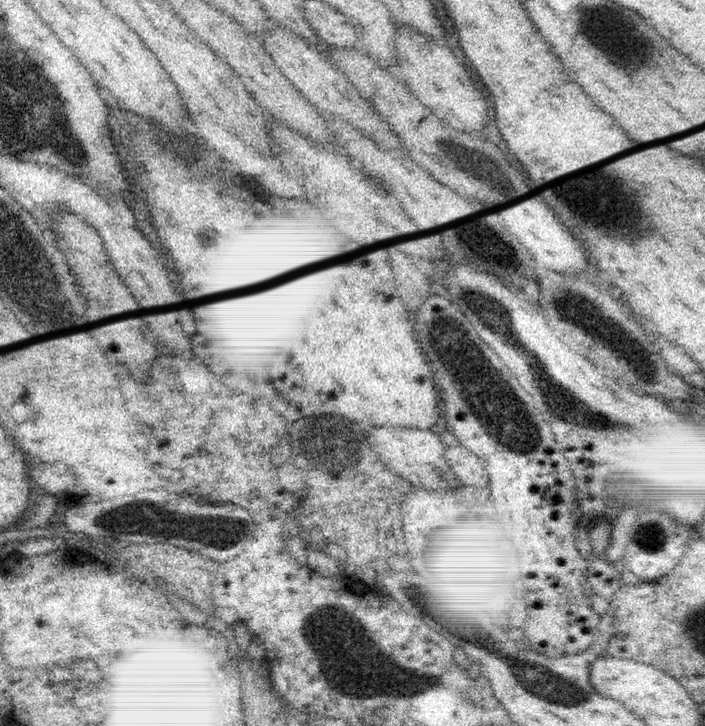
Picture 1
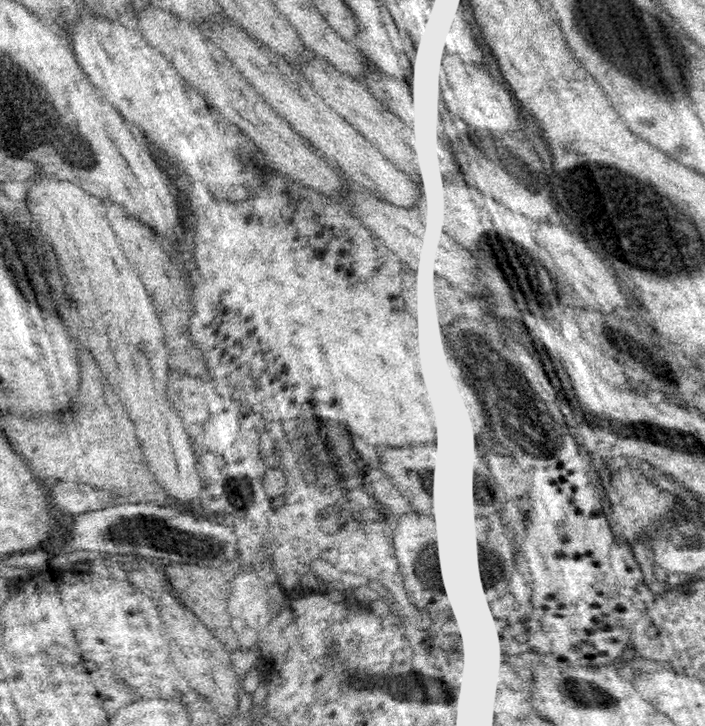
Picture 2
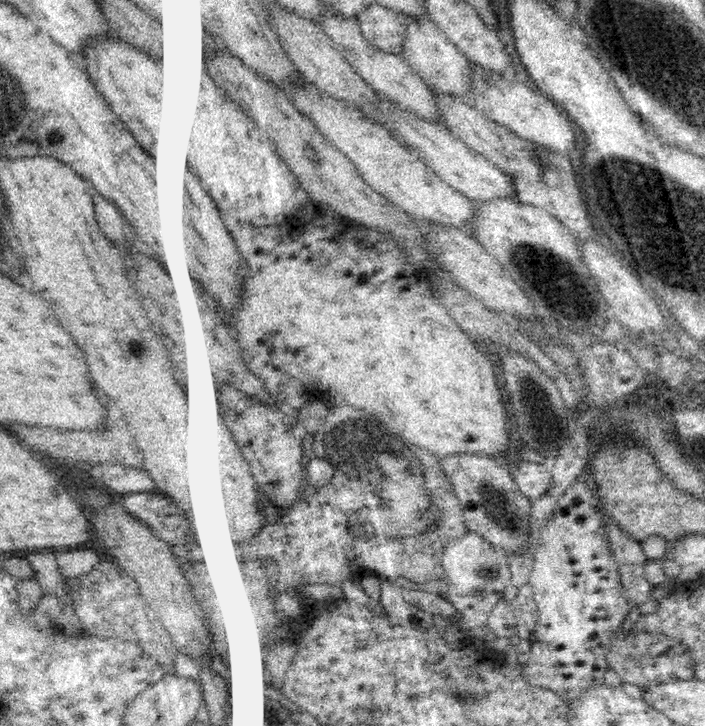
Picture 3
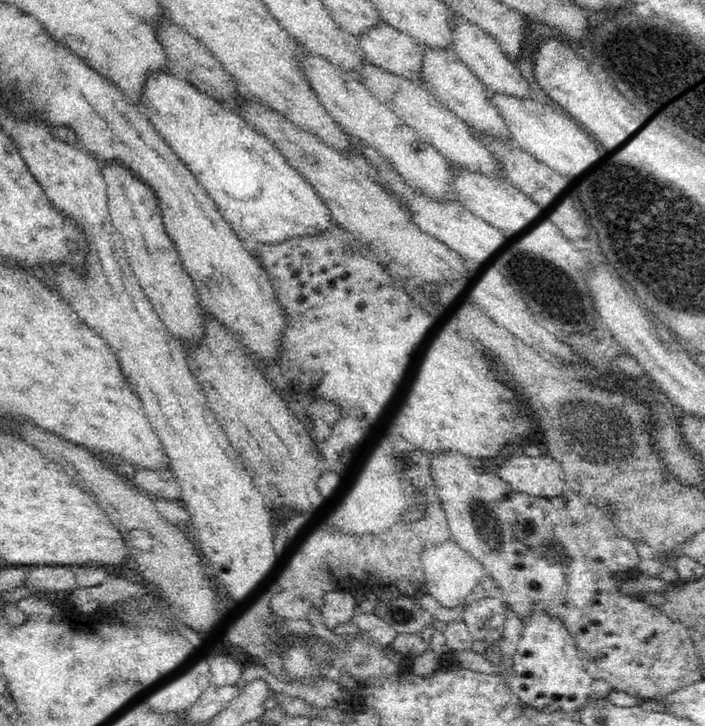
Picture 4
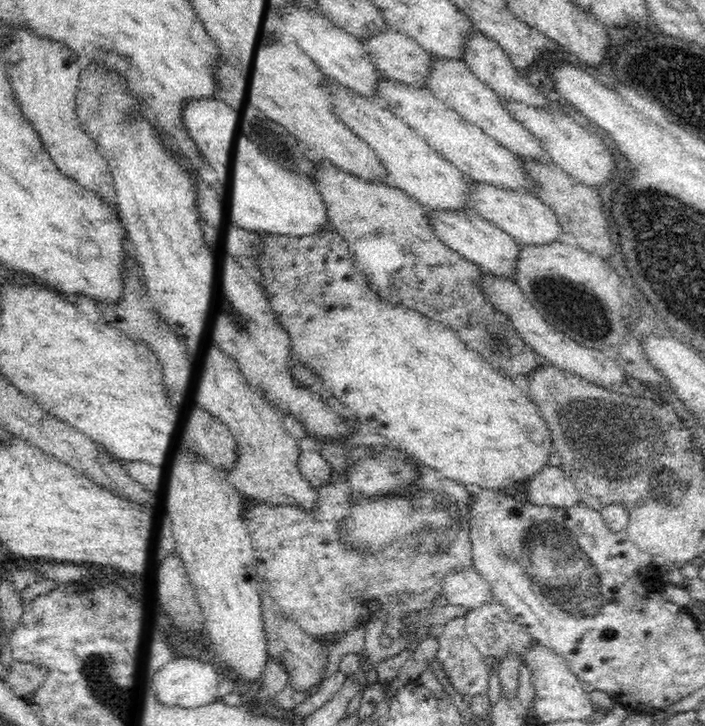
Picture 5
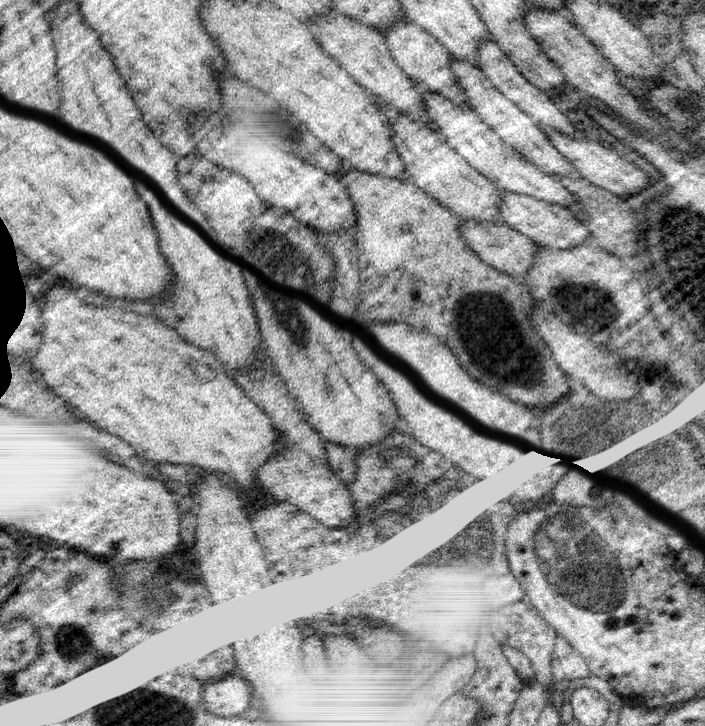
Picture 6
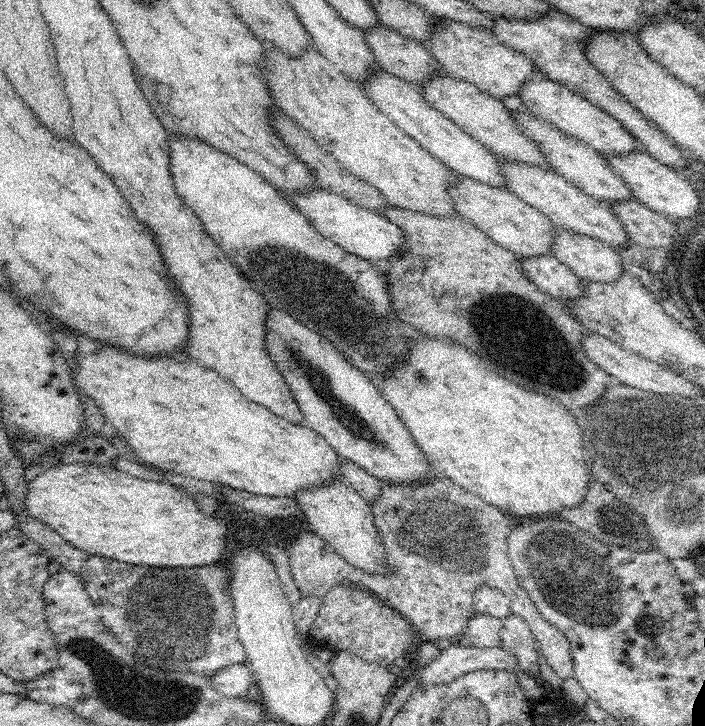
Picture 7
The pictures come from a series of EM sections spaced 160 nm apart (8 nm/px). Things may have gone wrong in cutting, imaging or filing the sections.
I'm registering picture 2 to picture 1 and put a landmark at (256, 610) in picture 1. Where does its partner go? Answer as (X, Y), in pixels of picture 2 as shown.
(255, 627)

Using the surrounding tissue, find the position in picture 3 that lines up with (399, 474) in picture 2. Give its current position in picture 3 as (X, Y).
(434, 472)

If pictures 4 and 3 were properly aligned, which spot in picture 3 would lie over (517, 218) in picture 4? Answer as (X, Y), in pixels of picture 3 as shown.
(523, 206)

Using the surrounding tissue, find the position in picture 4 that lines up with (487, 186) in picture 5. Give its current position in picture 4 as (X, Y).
(510, 199)

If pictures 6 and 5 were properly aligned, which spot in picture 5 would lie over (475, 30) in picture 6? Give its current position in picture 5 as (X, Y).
(487, 44)

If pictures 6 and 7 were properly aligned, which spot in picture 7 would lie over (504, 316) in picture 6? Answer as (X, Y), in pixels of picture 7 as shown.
(522, 321)

